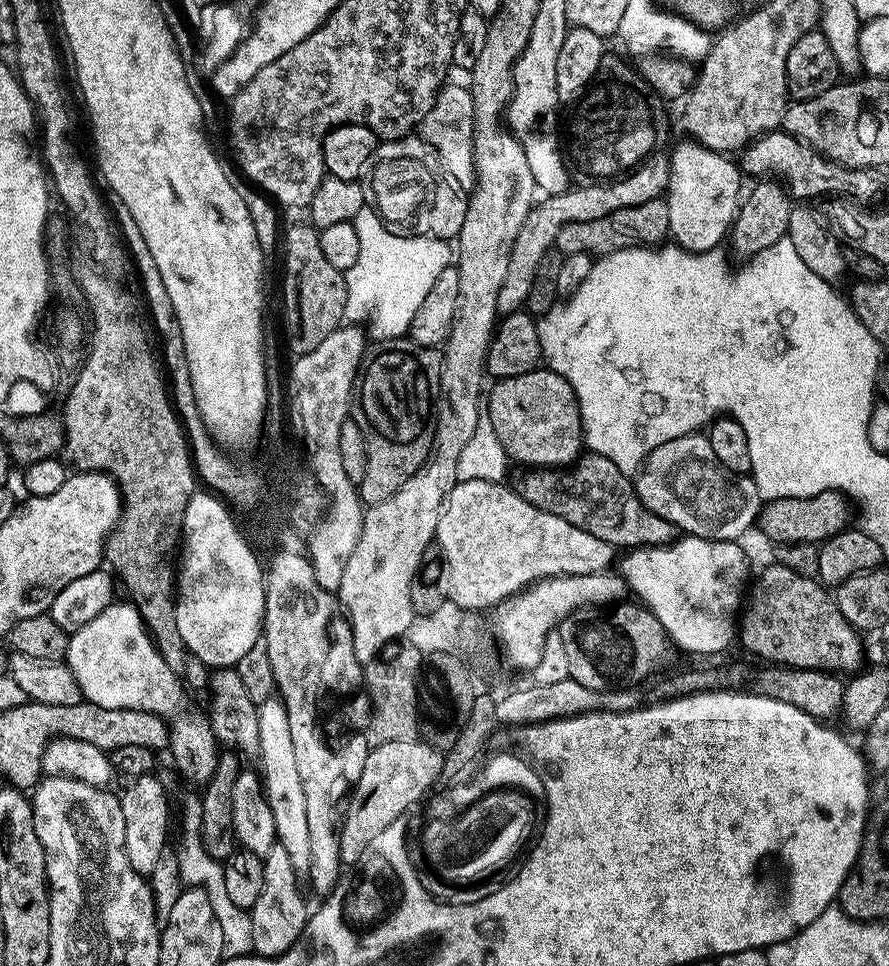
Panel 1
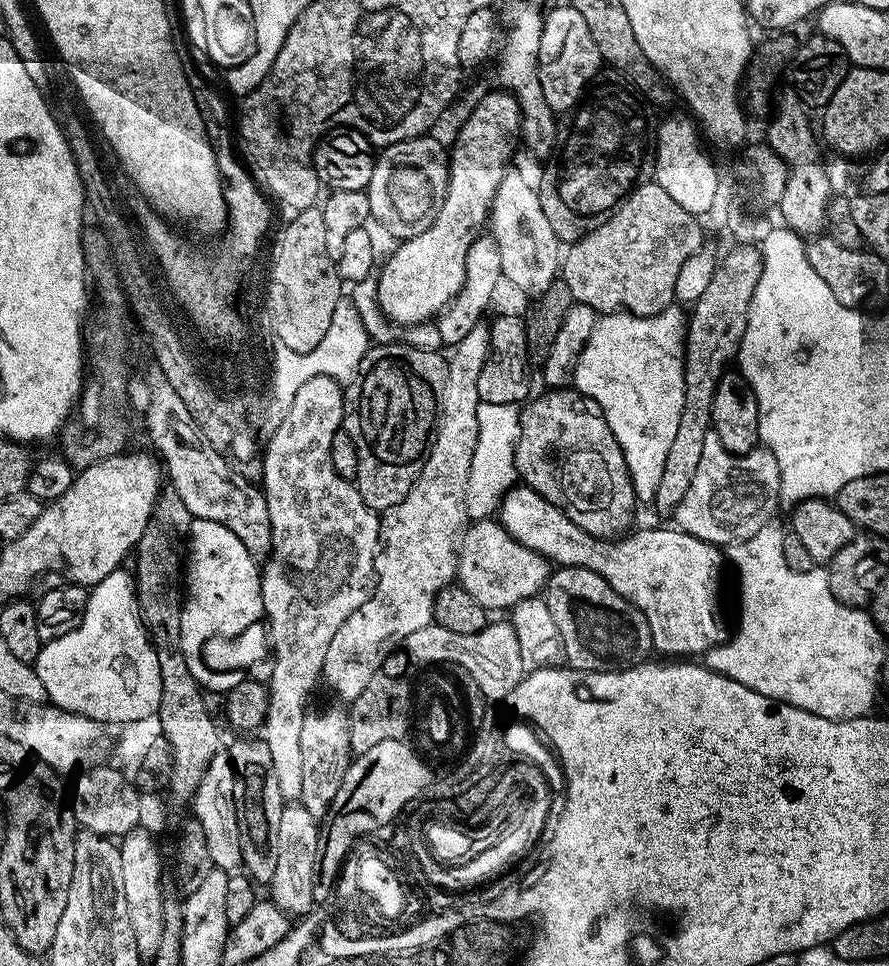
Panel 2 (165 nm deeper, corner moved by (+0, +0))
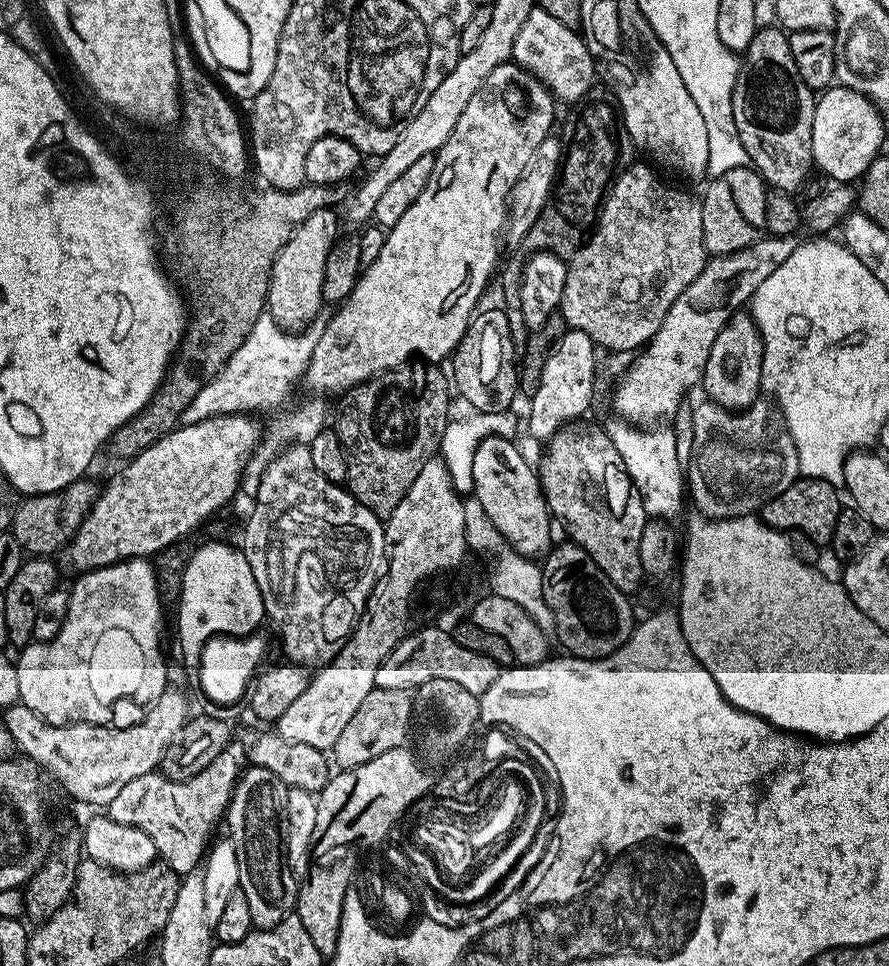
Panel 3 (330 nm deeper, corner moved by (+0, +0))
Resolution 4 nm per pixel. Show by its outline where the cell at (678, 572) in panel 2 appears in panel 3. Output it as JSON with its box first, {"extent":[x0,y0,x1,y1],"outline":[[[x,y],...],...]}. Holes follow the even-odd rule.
{"extent":[473,436,553,558],"outline":[[[500,436],[486,437],[474,453],[473,493],[482,504],[487,518],[505,536],[516,552],[531,558],[540,558],[553,547],[552,524],[553,517],[544,501],[544,491],[540,489],[540,478],[535,467],[528,465],[528,460],[516,449],[517,441]]]}

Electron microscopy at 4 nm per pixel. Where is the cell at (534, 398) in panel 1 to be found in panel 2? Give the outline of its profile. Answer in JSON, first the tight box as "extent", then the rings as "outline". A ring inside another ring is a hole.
{"extent":[517,386,638,540],"outline":[[[572,386],[544,390],[541,396],[535,396],[519,409],[517,477],[542,494],[546,502],[558,506],[558,510],[562,510],[570,522],[582,526],[586,534],[599,540],[625,535],[631,529],[638,501],[621,447],[600,415],[600,407]]]}

